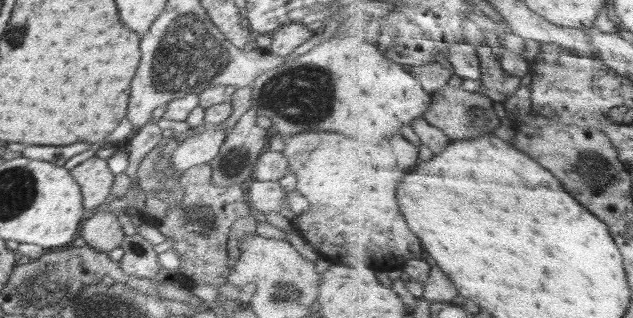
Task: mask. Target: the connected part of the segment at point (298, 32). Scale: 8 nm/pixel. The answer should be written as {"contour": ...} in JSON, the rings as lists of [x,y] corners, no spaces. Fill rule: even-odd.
{"contour":[[[290,22],[275,30],[272,35],[271,46],[268,50],[281,58],[293,57],[293,51],[302,43],[308,41],[314,32],[308,30],[304,24]]]}

